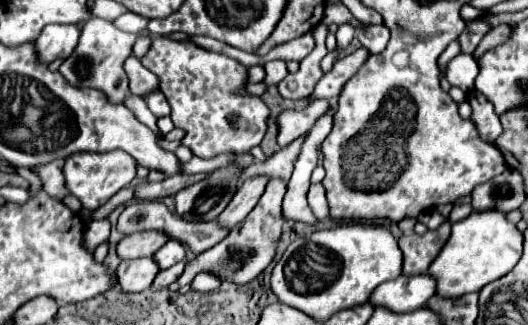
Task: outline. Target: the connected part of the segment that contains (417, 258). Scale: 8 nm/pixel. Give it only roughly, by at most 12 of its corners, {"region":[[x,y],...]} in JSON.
{"region":[[447,219],[425,235],[403,235],[403,275],[427,273],[451,235]]}

